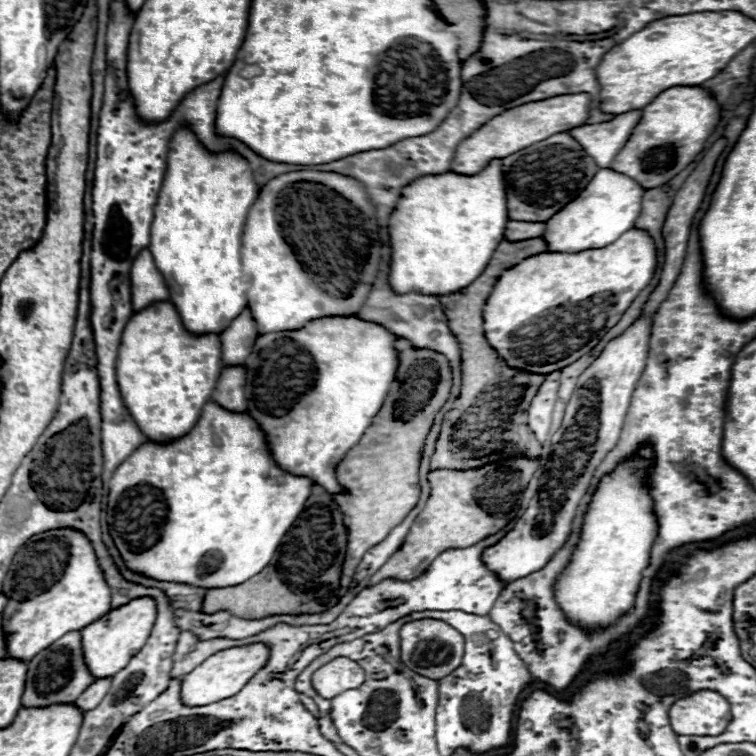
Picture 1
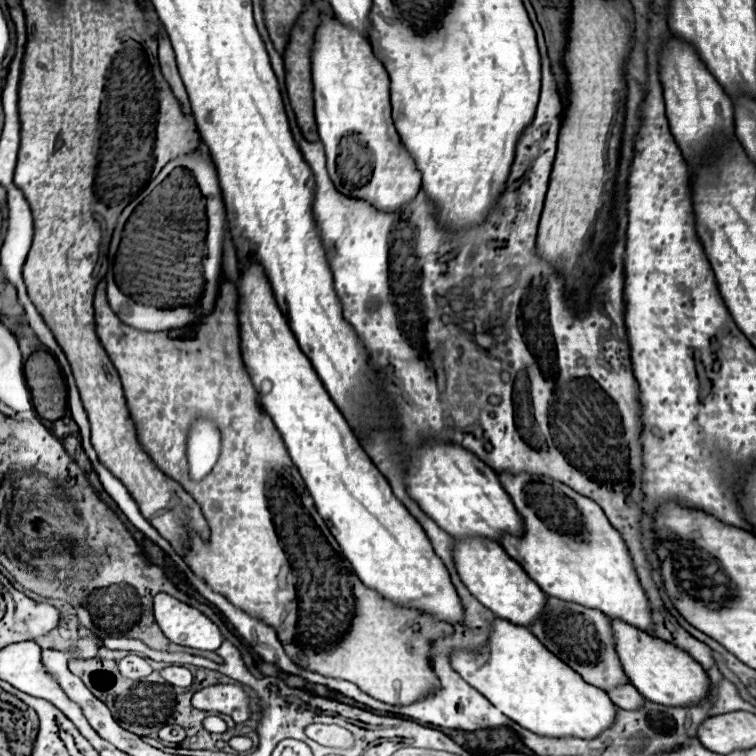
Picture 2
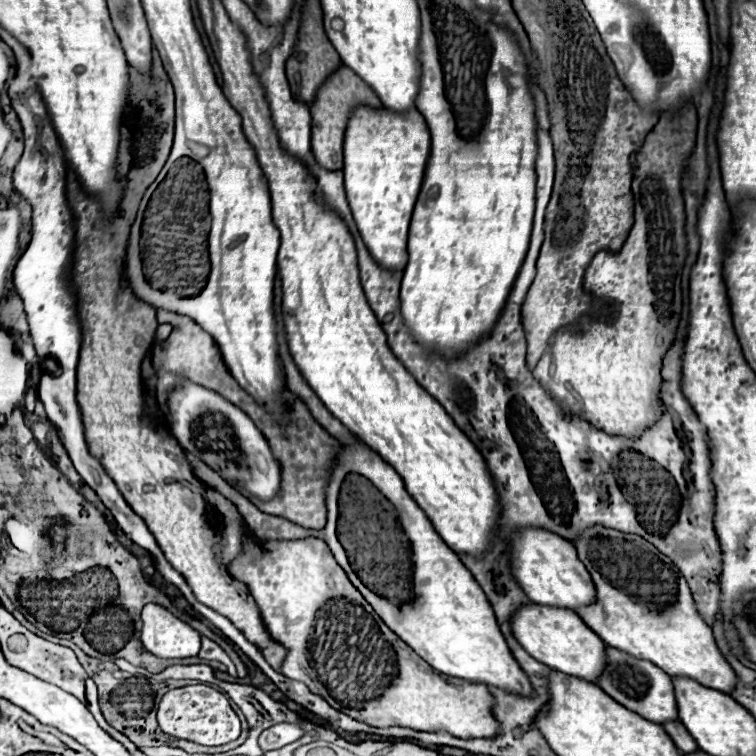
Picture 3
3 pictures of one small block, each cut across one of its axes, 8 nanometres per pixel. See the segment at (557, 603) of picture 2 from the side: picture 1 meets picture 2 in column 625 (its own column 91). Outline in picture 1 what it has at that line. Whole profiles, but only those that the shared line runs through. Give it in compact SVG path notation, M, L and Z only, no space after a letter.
M70 632L52 644L52 648L44 648L40 656L34 656L28 664L28 684L22 696L22 706L50 706L50 704L70 704L74 702L90 684L94 676L88 672L82 652L82 634Z

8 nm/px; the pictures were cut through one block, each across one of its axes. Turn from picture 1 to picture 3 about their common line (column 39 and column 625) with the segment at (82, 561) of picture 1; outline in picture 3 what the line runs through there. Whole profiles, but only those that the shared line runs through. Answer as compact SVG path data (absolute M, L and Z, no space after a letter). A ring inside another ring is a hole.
M590 528L574 544L596 584L598 600L592 608L578 612L608 646L634 658L648 660L672 678L684 676L706 688L732 694L738 676L722 656L712 628L696 610L686 578L668 556L636 534L622 534L610 528ZM632 588L632 590L630 590ZM664 600L664 606L658 602Z

